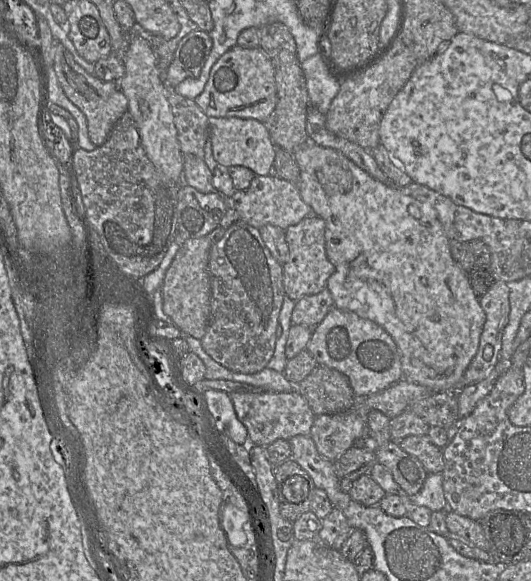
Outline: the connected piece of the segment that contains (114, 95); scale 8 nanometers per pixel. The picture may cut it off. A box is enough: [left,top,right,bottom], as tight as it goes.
[52,37,128,147]

